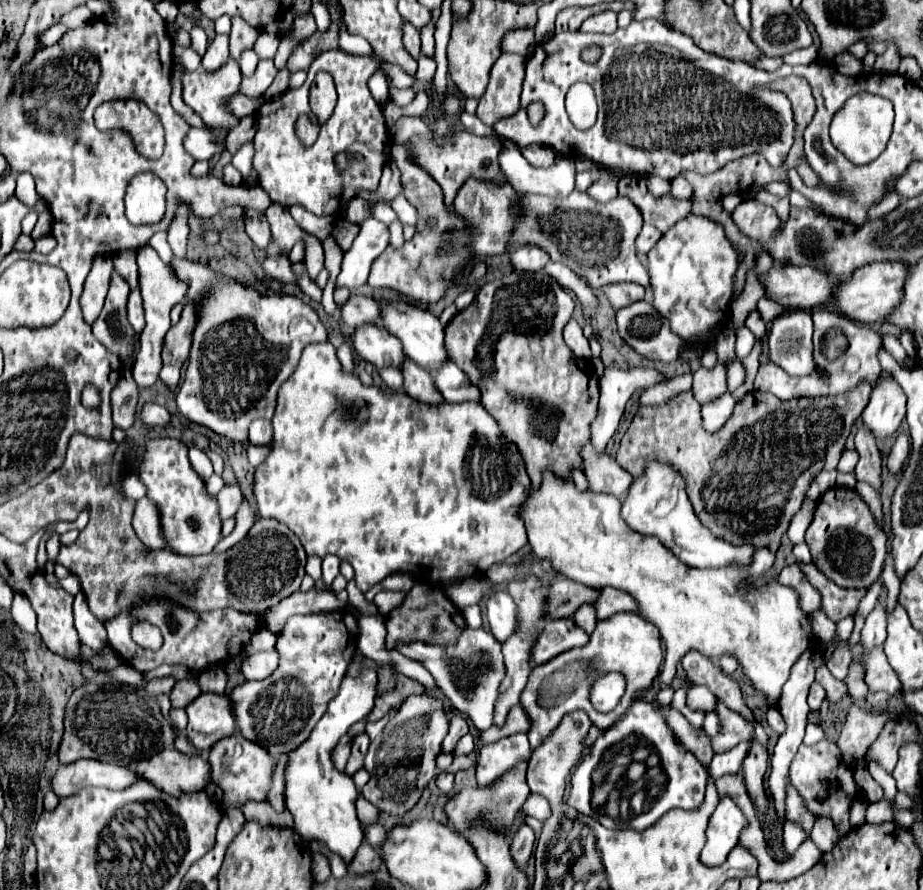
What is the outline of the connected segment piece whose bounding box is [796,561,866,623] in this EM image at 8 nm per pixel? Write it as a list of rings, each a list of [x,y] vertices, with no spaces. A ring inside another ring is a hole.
[[[796,561],[796,563],[802,569],[802,573],[806,575],[806,579],[810,581],[810,585],[816,587],[818,593],[822,595],[820,609],[826,613],[828,619],[832,619],[836,623],[840,619],[852,615],[856,611],[858,601],[866,595],[866,589],[842,589],[842,587],[834,585],[812,563],[802,563],[802,561]]]

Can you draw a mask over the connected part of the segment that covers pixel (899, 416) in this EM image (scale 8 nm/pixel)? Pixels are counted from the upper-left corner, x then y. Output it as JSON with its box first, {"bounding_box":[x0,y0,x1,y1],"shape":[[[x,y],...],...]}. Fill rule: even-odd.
{"bounding_box":[862,375,906,439],"shape":[[[884,375],[872,389],[870,403],[862,413],[862,421],[876,439],[886,439],[900,427],[904,415],[906,395],[890,375]]]}

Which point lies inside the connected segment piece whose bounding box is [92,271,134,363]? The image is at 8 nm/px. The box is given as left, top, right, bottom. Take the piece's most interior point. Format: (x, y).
(112, 330)

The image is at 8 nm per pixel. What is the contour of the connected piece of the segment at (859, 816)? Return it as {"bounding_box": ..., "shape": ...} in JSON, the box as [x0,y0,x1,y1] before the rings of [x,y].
{"bounding_box":[850,798,869,827],"shape":[[[858,798],[858,801],[854,803],[854,808],[850,810],[850,820],[852,825],[857,827],[865,823],[866,810],[869,806],[869,801],[866,799]]]}

